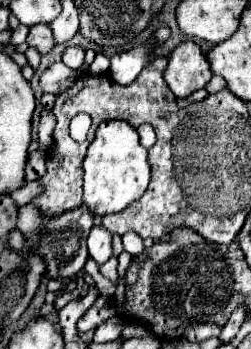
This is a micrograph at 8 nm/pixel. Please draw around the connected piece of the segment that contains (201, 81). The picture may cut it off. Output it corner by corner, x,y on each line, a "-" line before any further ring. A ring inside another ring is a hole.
181,42
171,52
165,80
177,98
189,98
195,90
205,88
211,76
209,62
195,42

